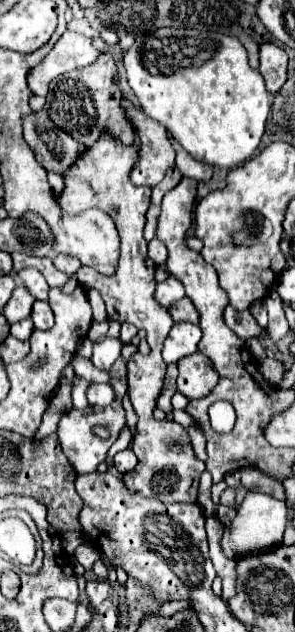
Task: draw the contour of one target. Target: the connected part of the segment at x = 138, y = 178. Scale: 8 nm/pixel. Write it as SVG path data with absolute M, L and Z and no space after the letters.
M122 93L122 111L130 125L134 127L140 149L138 149L138 163L132 167L130 181L138 187L160 183L170 167L174 167L174 147L166 135L166 129L156 123L154 119L146 117L142 111L134 107L134 103Z

